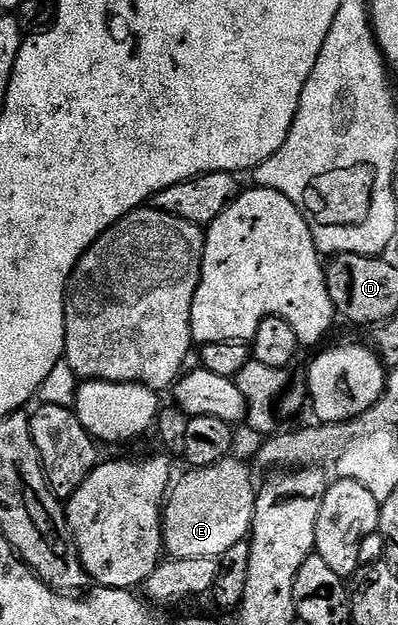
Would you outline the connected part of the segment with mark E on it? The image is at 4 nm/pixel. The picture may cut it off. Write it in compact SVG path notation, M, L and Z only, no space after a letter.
M233 459L186 471L186 476L172 485L163 505L163 548L172 559L220 558L235 542L248 537L253 527L257 488L248 466Z

